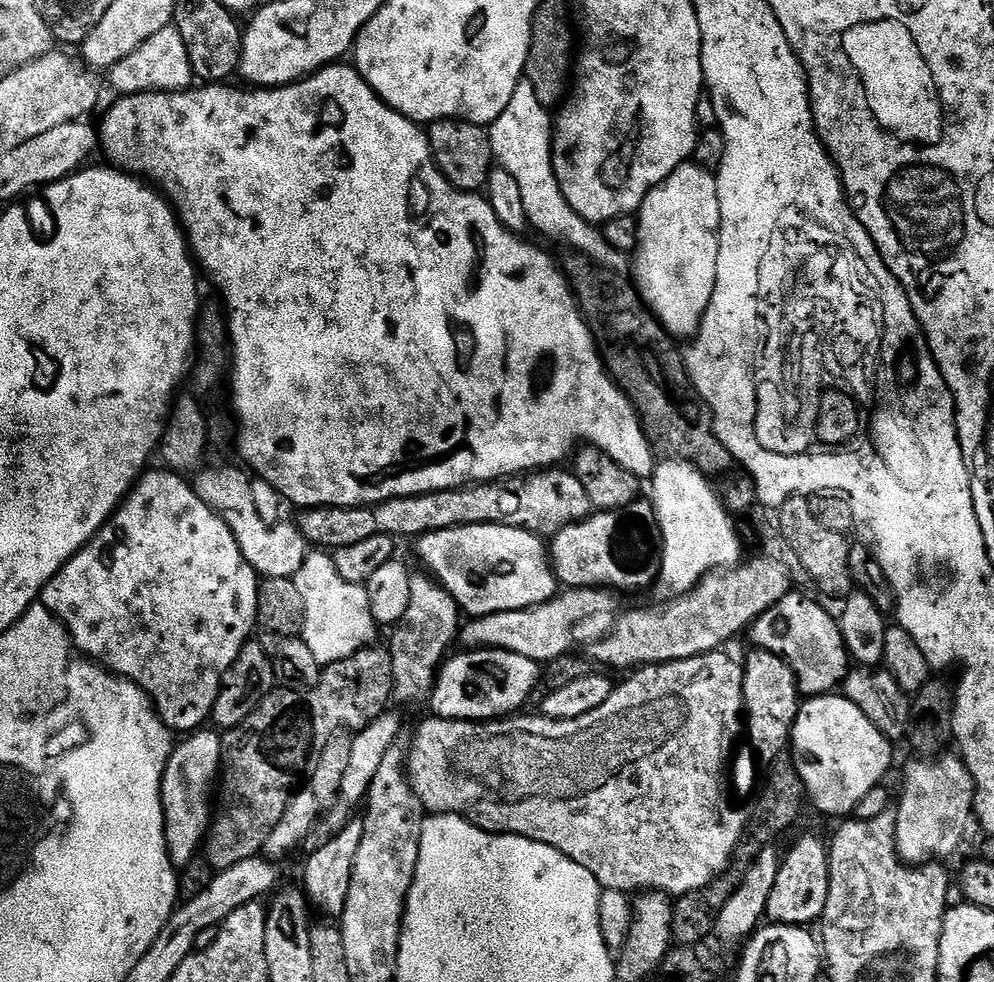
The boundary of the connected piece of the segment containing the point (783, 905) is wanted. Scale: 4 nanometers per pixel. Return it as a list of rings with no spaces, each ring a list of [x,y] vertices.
[[[814,837],[800,840],[787,853],[783,853],[778,879],[774,881],[774,890],[770,890],[767,919],[773,924],[793,926],[812,926],[819,921],[826,910],[826,898],[830,890],[830,866],[828,854],[830,848]]]

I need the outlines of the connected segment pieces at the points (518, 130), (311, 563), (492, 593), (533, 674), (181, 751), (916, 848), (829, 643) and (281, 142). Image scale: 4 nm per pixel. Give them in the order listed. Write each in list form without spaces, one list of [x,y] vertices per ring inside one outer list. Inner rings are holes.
[[[522,78],[514,90],[514,98],[510,98],[510,106],[506,106],[506,110],[502,110],[502,114],[490,126],[495,163],[510,170],[510,175],[517,180],[526,218],[533,229],[537,228],[542,235],[553,236],[554,239],[569,244],[572,247],[569,249],[581,256],[587,256],[592,263],[609,272],[627,273],[627,268],[628,271],[630,268],[629,257],[614,250],[603,231],[592,221],[579,216],[570,206],[570,202],[566,202],[552,165],[553,131],[554,120],[549,109],[542,102],[538,102],[534,86],[530,86],[530,82]]]
[[[324,550],[309,551],[306,562],[295,573],[293,580],[306,600],[306,618],[300,636],[322,668],[348,658],[362,648],[371,647],[377,641],[378,625],[373,618],[367,587],[346,582],[338,574],[333,555]]]
[[[475,524],[428,532],[425,536],[419,537],[415,544],[421,562],[429,568],[425,569],[431,573],[436,583],[441,584],[456,599],[456,605],[469,617],[533,608],[557,595],[558,581],[552,573],[549,549],[545,541],[533,532],[501,524]]]
[[[501,648],[464,650],[461,653],[461,656],[445,659],[430,693],[431,711],[443,720],[491,722],[519,713],[528,695],[531,697],[535,693],[542,675],[537,661],[522,658],[522,654],[503,652]]]
[[[197,730],[175,745],[172,757],[162,778],[160,797],[164,807],[164,837],[168,847],[168,857],[177,869],[183,870],[196,852],[201,851],[214,815],[214,789],[222,772],[222,736],[219,731]]]
[[[941,754],[935,758],[912,758],[912,761],[909,762],[908,765],[904,768],[904,789],[900,792],[900,805],[895,805],[894,808],[894,815],[896,817],[896,852],[900,856],[900,859],[904,861],[905,864],[909,866],[923,866],[929,862],[935,861],[937,858],[944,858],[940,856],[952,856],[955,854],[956,851],[960,848],[960,843],[964,840],[964,835],[968,832],[968,823],[973,823],[974,820],[974,809],[976,806],[976,780],[972,777],[970,774],[970,770],[966,767],[966,765],[963,762],[963,759],[959,755],[953,754],[953,756],[948,756],[949,754]]]
[[[793,590],[782,598],[782,602],[763,612],[750,629],[752,640],[756,643],[753,645],[759,651],[772,652],[788,663],[804,698],[835,693],[850,671],[848,648],[844,645],[837,617],[833,613],[831,616],[819,604],[821,601],[816,600]]]
[[[337,62],[313,72],[297,80],[295,84],[284,84],[280,88],[228,88],[227,83],[212,82],[207,86],[193,86],[182,92],[134,92],[130,96],[120,96],[117,104],[104,116],[104,121],[98,124],[98,140],[102,152],[108,155],[107,163],[119,171],[129,173],[137,178],[151,182],[166,197],[169,204],[176,210],[176,215],[186,233],[191,255],[198,261],[199,267],[212,275],[214,283],[220,287],[219,295],[228,313],[228,332],[232,335],[232,374],[230,377],[230,404],[238,425],[238,449],[243,463],[259,479],[270,482],[274,490],[284,495],[289,505],[297,504],[297,509],[305,508],[366,508],[373,504],[381,504],[394,498],[421,496],[427,492],[441,492],[451,488],[466,488],[469,484],[486,484],[489,480],[502,480],[509,476],[519,476],[537,469],[543,470],[565,463],[564,459],[571,457],[581,446],[591,446],[602,450],[622,470],[630,470],[630,474],[641,478],[651,477],[658,463],[658,457],[648,445],[644,428],[640,425],[640,416],[634,406],[626,398],[626,394],[612,380],[604,363],[601,349],[596,349],[596,340],[592,337],[585,315],[576,302],[572,285],[564,275],[561,265],[556,264],[540,248],[531,248],[517,233],[502,226],[498,222],[498,214],[488,205],[483,195],[474,192],[460,192],[440,173],[440,168],[432,156],[432,147],[428,141],[427,131],[414,120],[406,119],[402,113],[395,112],[389,104],[377,94],[362,78],[359,70],[348,62]],[[540,352],[552,352],[556,356],[556,380],[552,380],[552,388],[544,392],[544,400],[532,400],[532,384],[528,384],[528,372],[532,372],[532,364],[540,360]],[[536,455],[536,464],[528,460],[528,456]]]

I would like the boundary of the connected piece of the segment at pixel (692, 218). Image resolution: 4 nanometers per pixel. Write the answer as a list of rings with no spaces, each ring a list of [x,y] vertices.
[[[685,162],[640,204],[640,247],[634,253],[634,283],[648,311],[673,338],[695,337],[718,280],[722,221],[716,177],[695,162]]]

